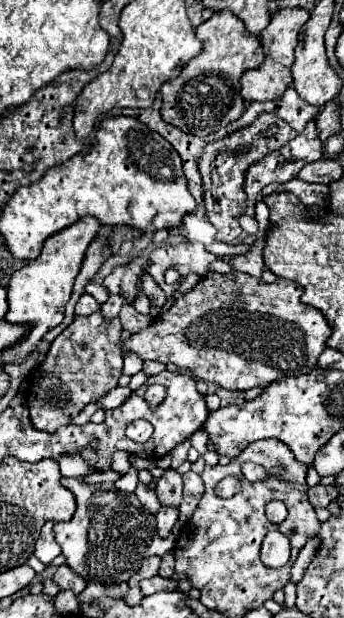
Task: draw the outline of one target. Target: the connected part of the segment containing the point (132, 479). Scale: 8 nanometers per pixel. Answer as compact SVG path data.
M130 469L130 471L128 471L124 477L122 477L122 479L118 479L118 481L116 481L116 489L132 493L132 491L136 489L138 482L138 471L136 471L136 469Z

